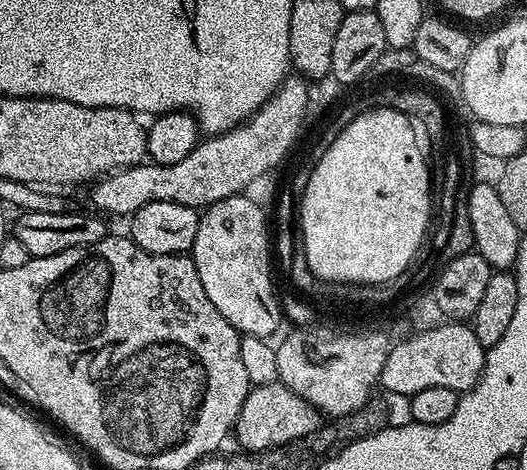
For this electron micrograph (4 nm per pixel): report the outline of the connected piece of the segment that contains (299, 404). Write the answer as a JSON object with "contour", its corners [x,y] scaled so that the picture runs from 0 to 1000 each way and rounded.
{"contour":[[[524,809],[474,826],[450,885],[446,930],[450,921],[450,938],[457,945],[454,949],[459,957],[488,964],[503,955],[526,955],[548,947],[609,913],[611,904],[611,881],[588,853],[560,840],[556,828],[545,826],[531,809]]]}

